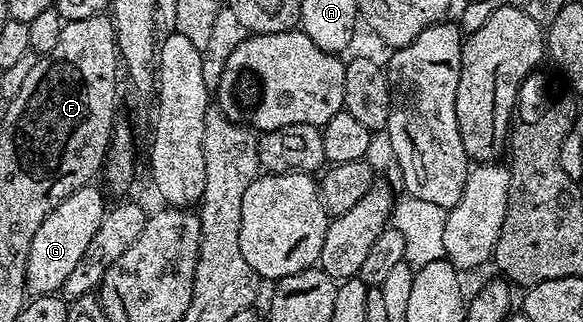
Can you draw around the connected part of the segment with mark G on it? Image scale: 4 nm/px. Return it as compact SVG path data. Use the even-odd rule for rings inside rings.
M93 184L75 190L75 194L71 194L71 198L63 198L63 202L43 218L43 226L35 230L35 238L31 238L31 250L27 254L25 275L25 287L33 296L57 294L64 289L71 270L75 270L87 246L91 246L91 238L95 238L95 230L99 230L99 222L103 222L105 217L106 193L102 192Z

